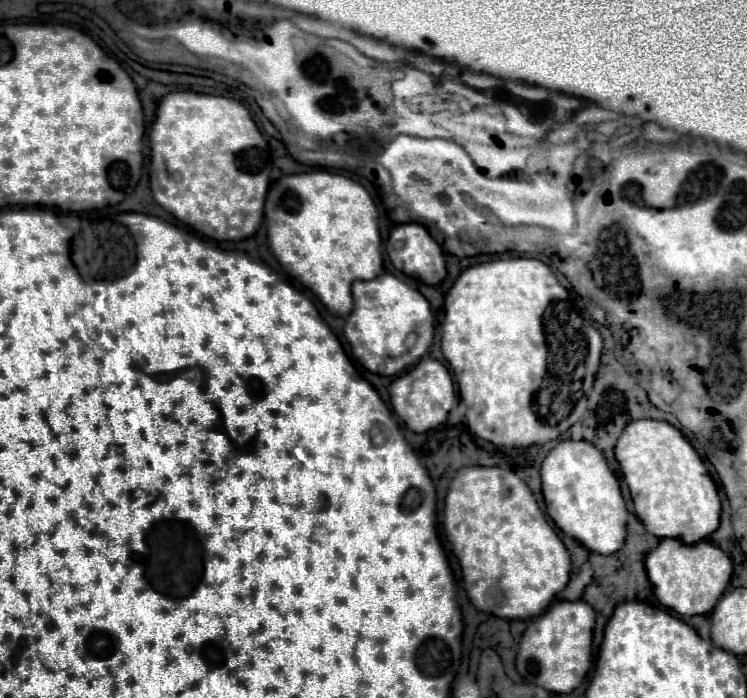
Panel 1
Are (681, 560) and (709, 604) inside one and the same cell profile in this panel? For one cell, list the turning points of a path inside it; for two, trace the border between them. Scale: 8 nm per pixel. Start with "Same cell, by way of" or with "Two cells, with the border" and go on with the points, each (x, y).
Same cell, by way of (698, 574), (713, 588)

